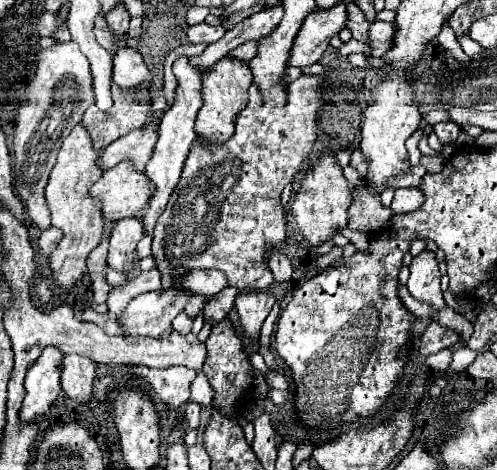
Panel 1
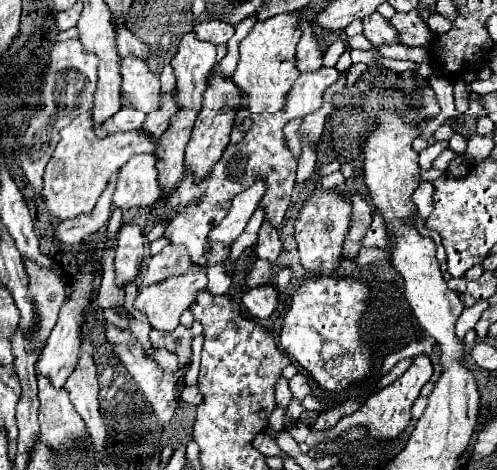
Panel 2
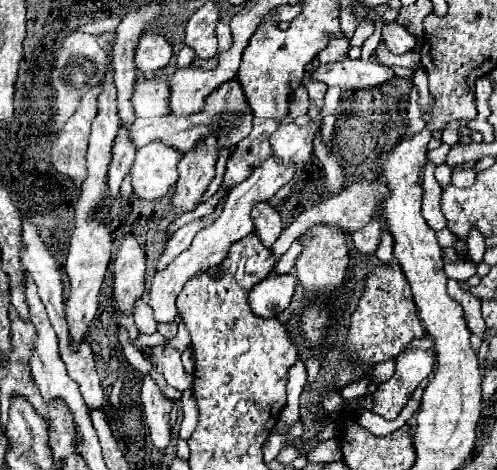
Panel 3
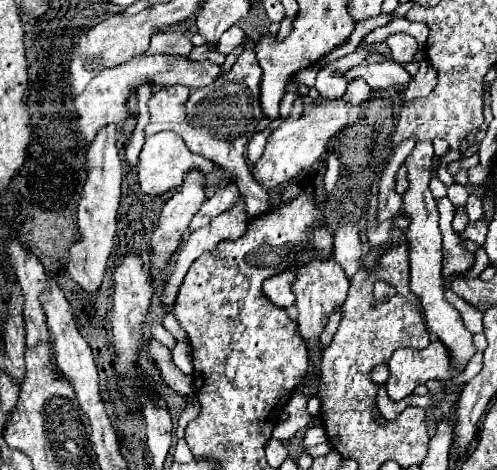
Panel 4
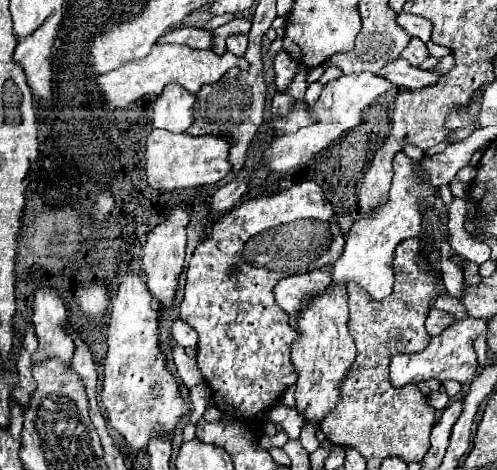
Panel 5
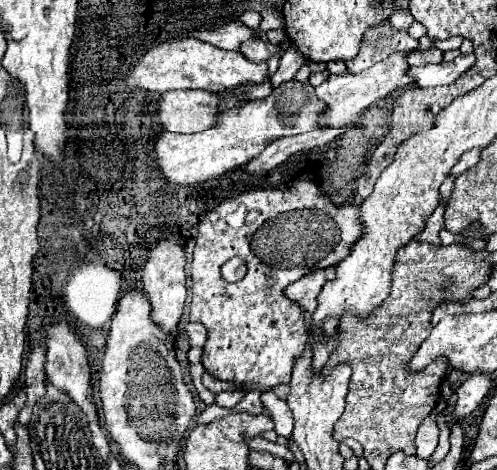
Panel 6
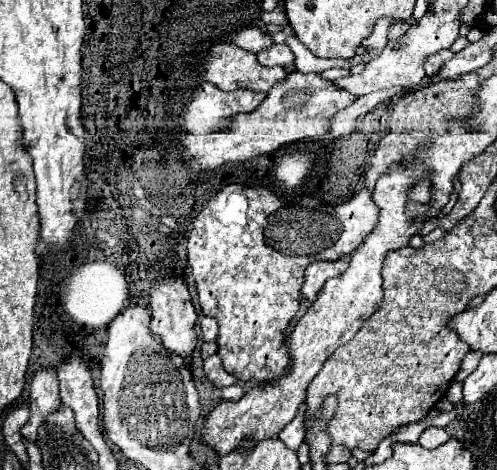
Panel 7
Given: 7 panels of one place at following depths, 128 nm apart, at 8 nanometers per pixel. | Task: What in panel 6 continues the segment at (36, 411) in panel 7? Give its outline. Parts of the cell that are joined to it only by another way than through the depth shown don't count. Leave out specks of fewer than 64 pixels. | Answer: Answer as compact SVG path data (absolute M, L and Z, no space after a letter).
M34 346L28 354L26 360L26 368L24 368L24 376L26 376L26 404L18 414L18 422L20 424L28 424L30 416L32 416L32 408L36 404L38 398L42 398L42 394L46 392L46 374L44 374L44 362L46 362L46 350L42 346Z

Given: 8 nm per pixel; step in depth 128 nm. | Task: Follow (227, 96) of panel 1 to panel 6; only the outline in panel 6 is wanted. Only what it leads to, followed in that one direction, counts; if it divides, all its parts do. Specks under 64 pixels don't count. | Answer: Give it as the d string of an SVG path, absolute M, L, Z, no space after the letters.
M166 236L162 238L158 244L154 244L148 252L146 264L144 264L144 290L150 298L152 304L152 320L164 330L174 334L180 316L184 312L184 302L186 302L186 274L184 274L184 266L186 266L186 256L184 256L184 246L182 240L178 236Z

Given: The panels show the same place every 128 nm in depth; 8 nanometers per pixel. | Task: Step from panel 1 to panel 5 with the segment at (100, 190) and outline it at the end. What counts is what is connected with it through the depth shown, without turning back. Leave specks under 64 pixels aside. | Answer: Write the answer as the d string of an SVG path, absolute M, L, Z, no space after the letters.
M152 130L146 142L146 182L150 188L160 192L210 186L220 182L230 172L228 162L228 140L222 136L186 136L164 130Z

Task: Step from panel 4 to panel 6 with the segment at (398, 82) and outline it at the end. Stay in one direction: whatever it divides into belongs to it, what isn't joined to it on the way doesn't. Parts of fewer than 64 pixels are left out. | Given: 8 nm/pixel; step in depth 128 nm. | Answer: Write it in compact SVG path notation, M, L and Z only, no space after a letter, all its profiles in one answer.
M458 56L452 62L442 62L442 64L428 64L428 66L418 66L418 68L408 68L408 76L416 82L420 88L428 86L442 86L442 84L452 84L460 74L464 74L472 64L476 56Z

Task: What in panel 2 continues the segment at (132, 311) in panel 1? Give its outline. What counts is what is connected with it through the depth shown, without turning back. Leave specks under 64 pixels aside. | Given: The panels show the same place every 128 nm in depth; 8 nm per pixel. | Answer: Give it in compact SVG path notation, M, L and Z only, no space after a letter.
M194 266L188 274L182 274L182 276L172 276L160 284L152 284L148 288L142 288L140 294L136 296L134 300L134 308L144 312L146 318L148 318L148 324L156 330L162 330L162 332L172 332L178 322L180 322L180 316L182 312L192 304L192 300L196 298L196 292L200 290L206 290L206 268L204 266Z

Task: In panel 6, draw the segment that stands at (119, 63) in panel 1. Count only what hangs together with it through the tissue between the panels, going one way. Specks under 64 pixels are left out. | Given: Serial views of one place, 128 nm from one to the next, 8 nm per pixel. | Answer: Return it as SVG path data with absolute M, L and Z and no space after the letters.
M172 90L160 96L156 114L168 132L200 132L214 124L218 104L220 96L206 90Z

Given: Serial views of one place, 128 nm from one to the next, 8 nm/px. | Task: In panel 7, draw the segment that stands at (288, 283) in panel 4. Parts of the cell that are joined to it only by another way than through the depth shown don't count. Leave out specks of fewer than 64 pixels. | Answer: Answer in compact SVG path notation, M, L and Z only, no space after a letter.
M336 260L336 262L312 262L306 270L304 270L304 298L314 302L318 290L324 286L324 282L332 276L340 276L344 272L344 268L348 268L348 260Z

